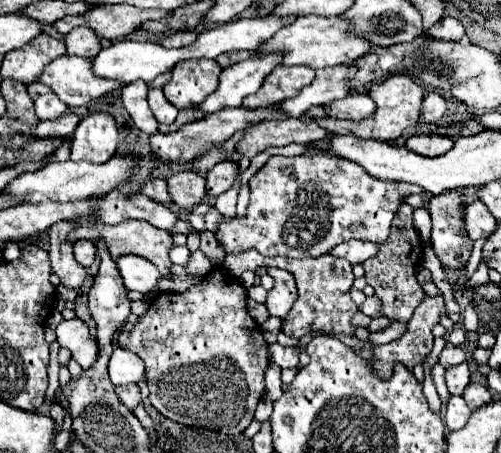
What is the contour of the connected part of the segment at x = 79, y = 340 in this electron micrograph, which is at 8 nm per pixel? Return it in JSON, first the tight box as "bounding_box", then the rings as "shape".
{"bounding_box":[56,319,98,371],"shape":[[[70,319],[70,321],[62,321],[56,327],[56,341],[60,343],[60,347],[70,349],[72,359],[86,371],[98,357],[98,347],[96,347],[96,339],[88,333],[88,327],[78,319]]]}

